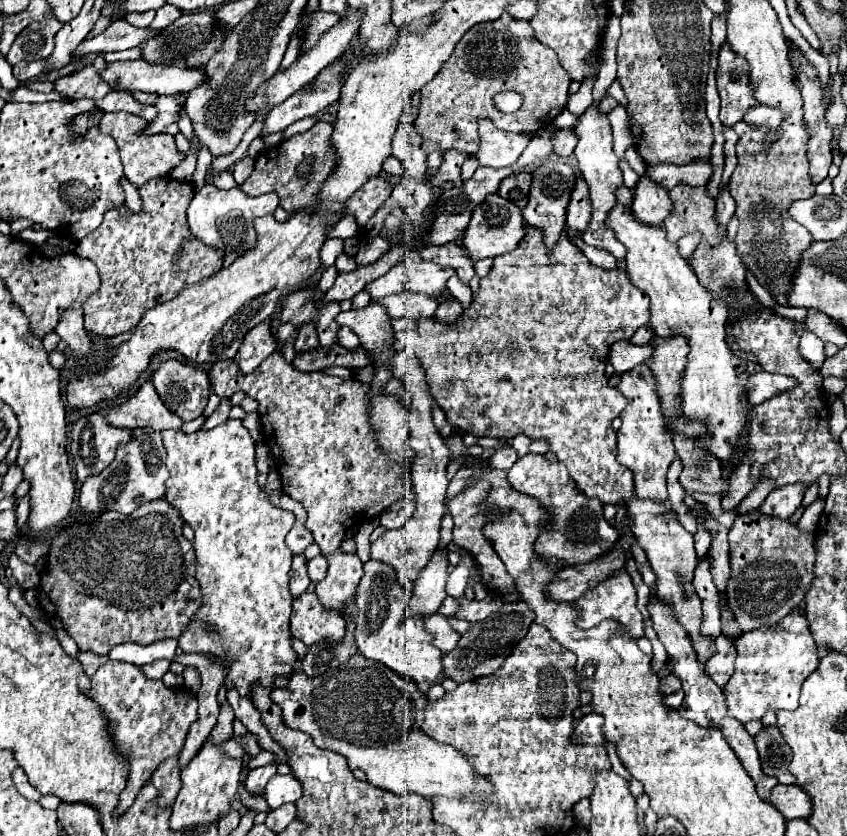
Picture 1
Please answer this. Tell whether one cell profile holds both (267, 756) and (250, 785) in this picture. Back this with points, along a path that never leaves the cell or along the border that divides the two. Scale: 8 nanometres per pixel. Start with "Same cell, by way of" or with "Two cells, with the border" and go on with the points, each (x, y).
Two cells, with the border (249, 771), (256, 769), (260, 766), (277, 764)

